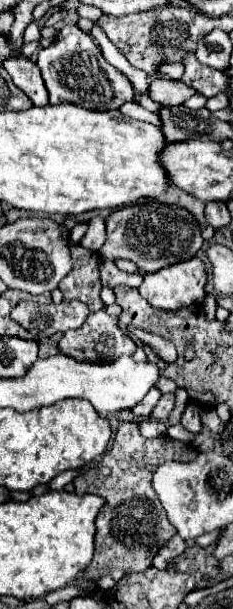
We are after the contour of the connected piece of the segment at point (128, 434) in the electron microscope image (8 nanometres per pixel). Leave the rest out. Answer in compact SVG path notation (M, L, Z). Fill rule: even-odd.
M125 422L117 428L115 440L109 452L93 466L87 468L81 476L73 480L75 494L95 494L105 500L99 516L97 516L97 534L95 534L95 556L91 564L83 570L85 580L95 580L99 576L109 574L115 582L125 574L143 572L151 566L155 552L177 534L175 526L169 522L163 512L159 498L151 488L151 476L159 464L163 464L167 454L185 454L185 446L169 436L147 440L141 436L139 426L135 422Z

